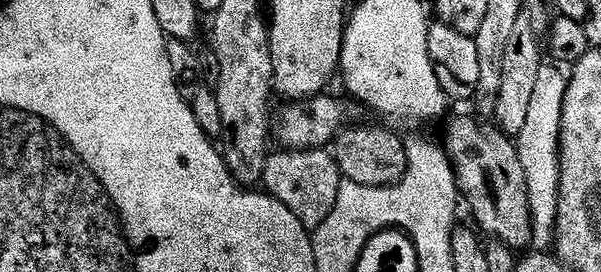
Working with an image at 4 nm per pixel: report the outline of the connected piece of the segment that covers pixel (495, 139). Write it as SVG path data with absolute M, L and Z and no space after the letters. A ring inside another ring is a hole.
M472 117L454 118L442 140L452 169L456 172L457 190L463 200L464 197L468 200L481 234L489 233L489 238L501 241L512 250L527 250L532 241L534 206L532 196L528 194L528 176L526 167L522 167L517 142L495 127L487 129L479 125L484 123Z

